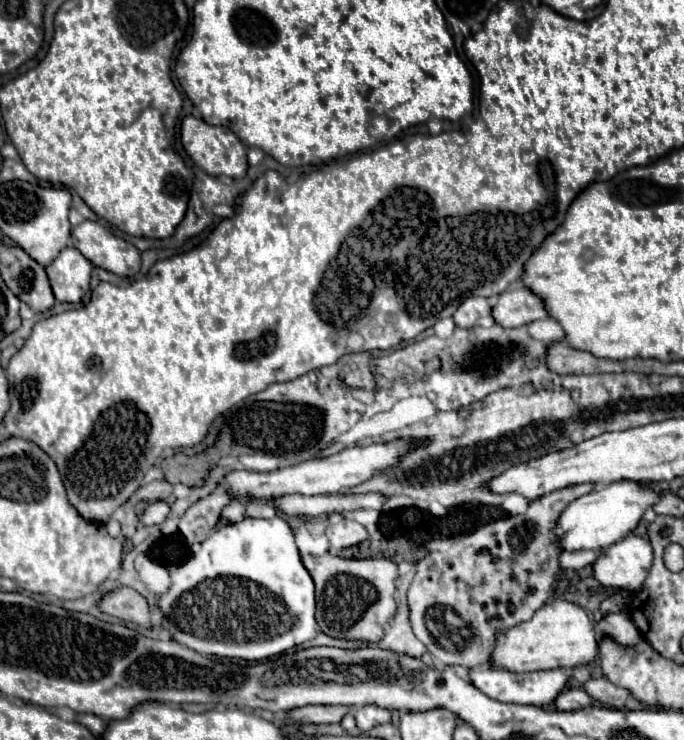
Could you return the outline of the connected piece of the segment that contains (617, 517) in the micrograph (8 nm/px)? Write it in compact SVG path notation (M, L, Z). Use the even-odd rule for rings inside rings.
M612 482L608 486L596 488L594 492L572 500L562 510L554 526L556 542L560 544L562 552L604 550L612 546L612 542L618 542L620 538L628 536L636 528L642 514L656 502L658 494L648 488L640 488L636 482Z

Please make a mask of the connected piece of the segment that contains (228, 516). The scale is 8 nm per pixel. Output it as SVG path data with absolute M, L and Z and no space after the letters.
M233 501L222 510L221 517L230 522L239 522L245 518L245 508L239 501Z

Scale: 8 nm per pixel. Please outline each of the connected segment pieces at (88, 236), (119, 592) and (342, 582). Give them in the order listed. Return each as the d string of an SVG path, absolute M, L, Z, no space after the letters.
M84 220L72 228L70 240L76 250L104 270L126 278L140 270L140 252L130 242L116 236L106 224Z
M116 586L98 600L98 608L104 614L116 616L120 620L130 620L134 624L150 628L150 610L144 596L128 586Z
M330 552L322 556L302 554L302 562L316 584L316 620L322 632L334 638L378 642L396 612L396 564L386 558L340 558Z

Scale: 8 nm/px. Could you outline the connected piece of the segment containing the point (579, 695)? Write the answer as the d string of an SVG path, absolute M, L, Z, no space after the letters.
M570 688L570 690L564 690L562 694L558 694L558 698L554 700L554 706L558 710L578 710L578 708L584 708L584 706L590 706L592 704L592 698L588 698L588 694L584 690L578 690L578 688Z

